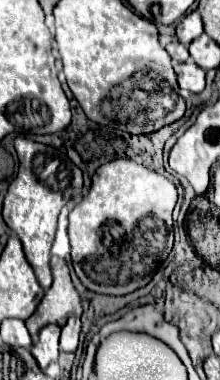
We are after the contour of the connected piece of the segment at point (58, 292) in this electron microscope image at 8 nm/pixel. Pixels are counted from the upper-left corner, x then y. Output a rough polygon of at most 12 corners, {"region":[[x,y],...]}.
{"region":[[52,257],[54,283],[26,319],[32,339],[50,323],[80,315],[80,295],[62,257]]}

